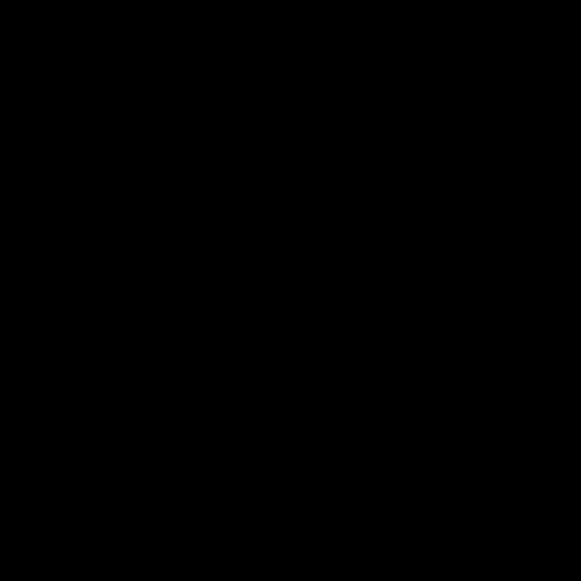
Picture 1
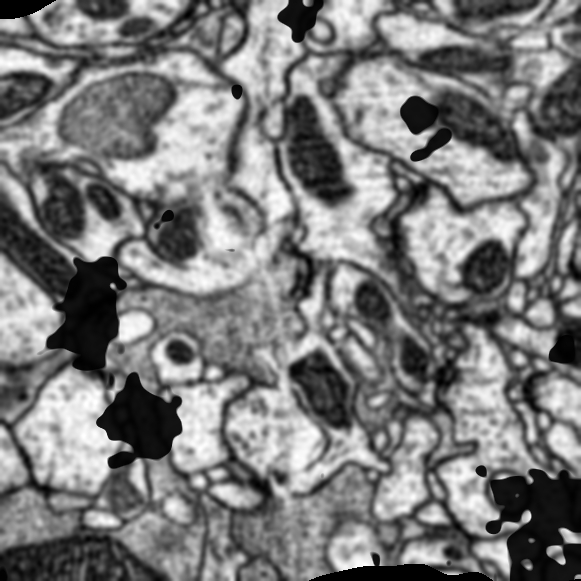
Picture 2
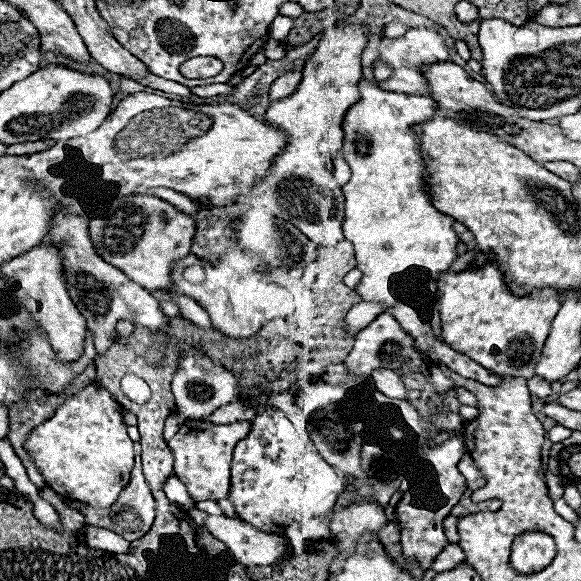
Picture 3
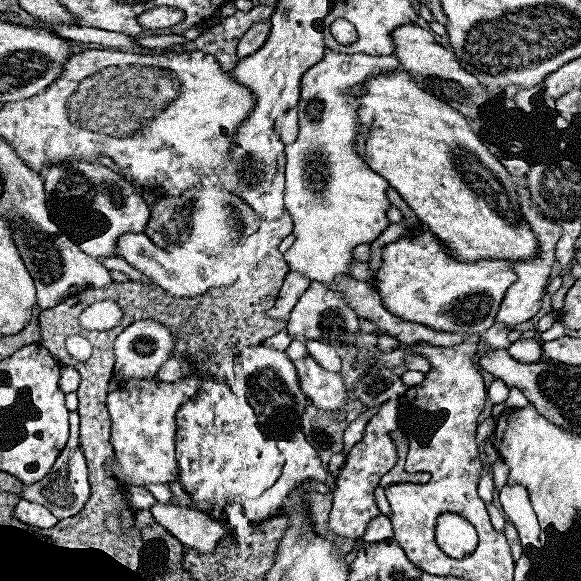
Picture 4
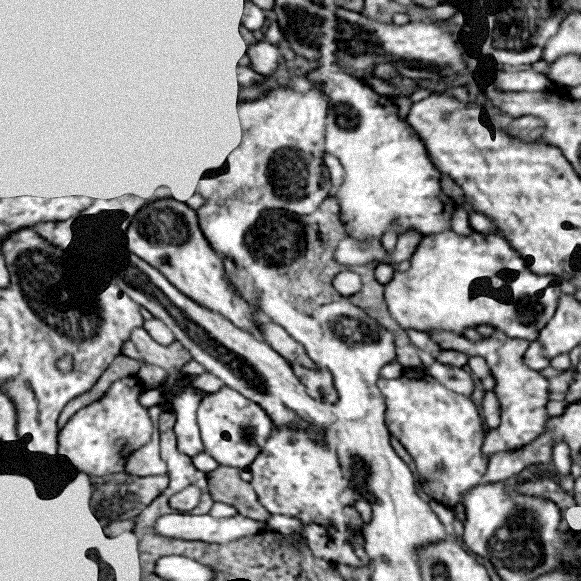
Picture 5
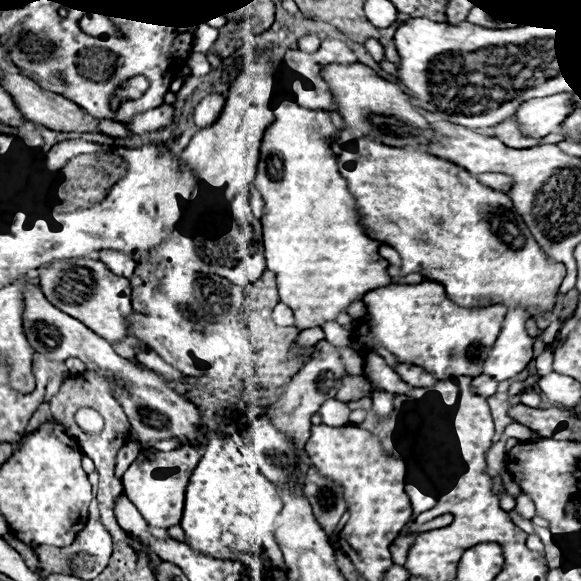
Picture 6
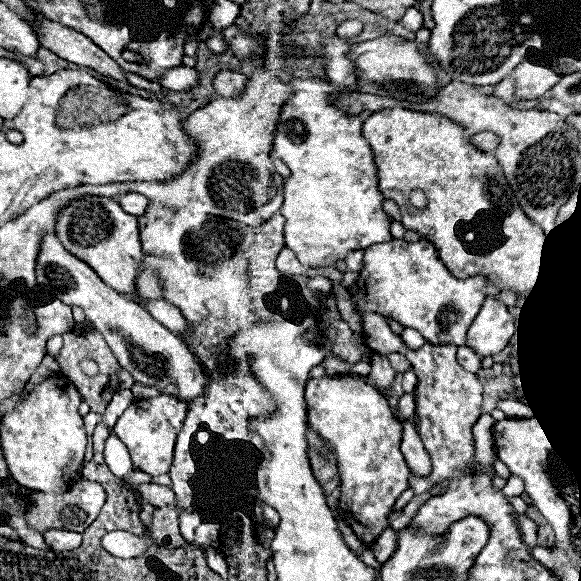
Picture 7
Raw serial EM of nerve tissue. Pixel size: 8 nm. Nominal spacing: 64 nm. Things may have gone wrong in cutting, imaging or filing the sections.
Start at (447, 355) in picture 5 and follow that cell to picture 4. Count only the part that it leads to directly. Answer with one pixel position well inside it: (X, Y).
(418, 365)

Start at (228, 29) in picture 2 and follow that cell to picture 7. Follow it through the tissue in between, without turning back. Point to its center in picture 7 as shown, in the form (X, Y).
(230, 83)

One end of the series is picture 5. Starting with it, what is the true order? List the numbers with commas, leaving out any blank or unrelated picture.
5, 7, 6, 3, 4, 2

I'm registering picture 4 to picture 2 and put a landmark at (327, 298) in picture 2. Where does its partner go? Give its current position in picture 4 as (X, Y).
(293, 312)

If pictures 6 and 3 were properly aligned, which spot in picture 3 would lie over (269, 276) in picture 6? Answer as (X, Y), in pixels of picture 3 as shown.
(347, 241)

